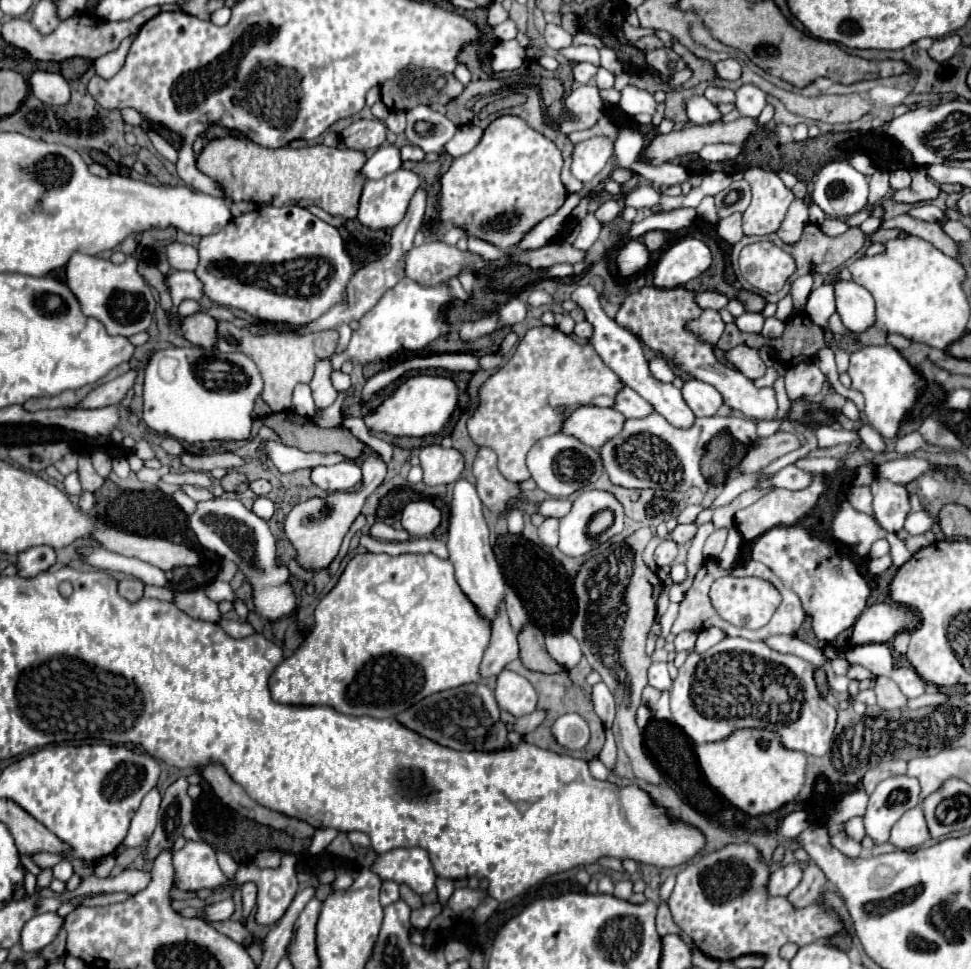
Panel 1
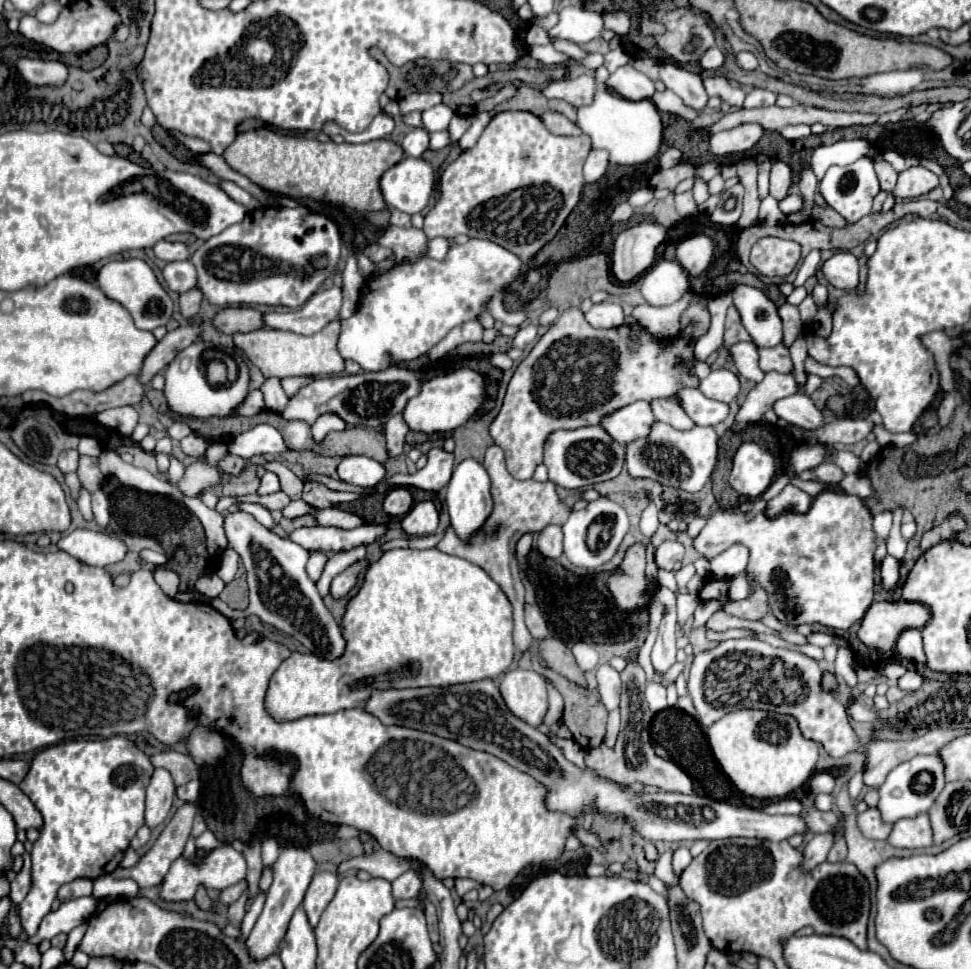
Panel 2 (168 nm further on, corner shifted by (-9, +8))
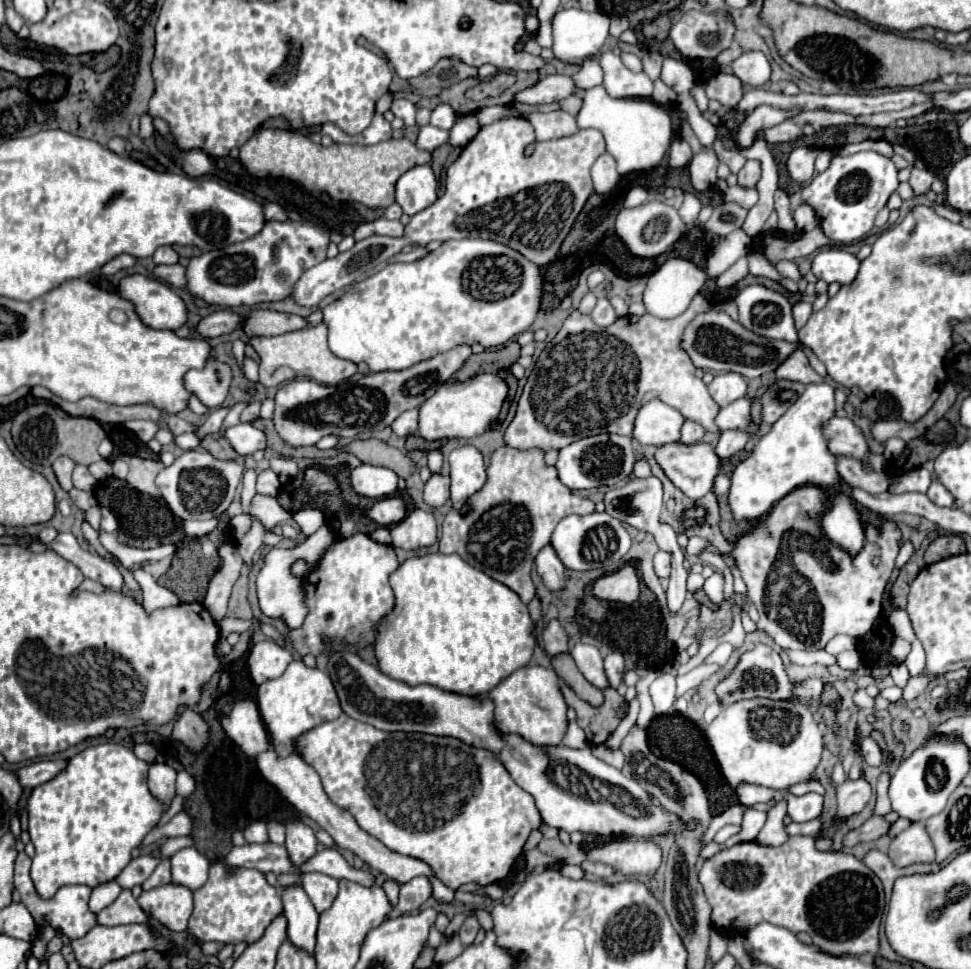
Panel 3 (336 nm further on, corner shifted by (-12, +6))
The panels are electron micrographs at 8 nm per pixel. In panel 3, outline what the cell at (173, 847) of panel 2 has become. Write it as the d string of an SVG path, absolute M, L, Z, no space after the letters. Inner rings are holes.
M163 859L155 871L151 873L151 877L143 883L143 889L153 889L153 887L159 887L159 885L165 885L171 881L171 861L169 859Z

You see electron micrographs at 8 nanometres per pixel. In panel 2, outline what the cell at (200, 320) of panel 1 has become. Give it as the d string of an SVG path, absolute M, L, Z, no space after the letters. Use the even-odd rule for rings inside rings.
M228 307L214 317L214 327L222 333L248 333L264 327L262 313L252 307Z

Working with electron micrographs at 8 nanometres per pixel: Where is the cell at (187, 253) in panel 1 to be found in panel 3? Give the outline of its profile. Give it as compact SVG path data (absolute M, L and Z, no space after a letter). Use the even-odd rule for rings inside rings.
M159 247L157 251L155 251L155 255L153 255L153 261L157 263L157 265L163 265L163 263L167 263L167 265L173 265L173 263L179 263L179 255L177 255L177 251L173 249L173 247Z

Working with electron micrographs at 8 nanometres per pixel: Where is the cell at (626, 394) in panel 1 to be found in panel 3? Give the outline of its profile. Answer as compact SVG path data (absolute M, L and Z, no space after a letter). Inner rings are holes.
M685 419L683 427L681 427L681 441L683 443L699 443L703 439L703 427L699 427L699 423Z

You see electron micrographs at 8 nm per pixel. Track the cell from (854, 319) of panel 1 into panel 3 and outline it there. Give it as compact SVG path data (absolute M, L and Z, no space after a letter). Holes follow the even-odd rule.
M835 247L829 251L817 253L817 257L813 259L811 271L827 283L837 281L839 285L849 285L855 281L859 273L859 259L857 255Z

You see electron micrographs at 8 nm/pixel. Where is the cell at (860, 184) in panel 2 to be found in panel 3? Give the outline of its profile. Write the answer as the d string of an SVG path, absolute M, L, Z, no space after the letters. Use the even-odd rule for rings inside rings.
M861 151L849 157L835 155L831 167L817 173L809 185L803 185L803 199L815 209L825 235L835 243L855 243L863 239L875 221L875 215L885 207L889 195L897 189L897 169L891 159L873 151Z

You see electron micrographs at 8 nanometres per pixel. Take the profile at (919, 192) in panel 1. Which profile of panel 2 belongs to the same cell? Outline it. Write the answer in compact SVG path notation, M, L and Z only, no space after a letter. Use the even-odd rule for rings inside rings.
M910 167L900 173L892 195L896 199L916 199L938 187L938 175L924 167Z

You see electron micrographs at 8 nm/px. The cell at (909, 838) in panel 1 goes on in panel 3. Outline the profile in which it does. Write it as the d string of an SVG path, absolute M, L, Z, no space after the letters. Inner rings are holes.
M911 823L889 845L889 857L897 867L911 863L929 863L935 859L935 847L923 823Z

